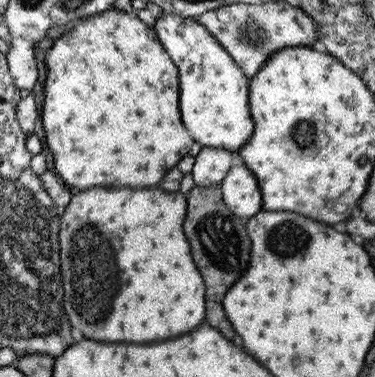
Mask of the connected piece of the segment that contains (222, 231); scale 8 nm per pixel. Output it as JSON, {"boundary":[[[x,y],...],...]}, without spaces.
{"boundary":[[[194,184],[186,195],[186,218],[184,218],[184,236],[192,246],[192,262],[200,272],[206,284],[206,322],[216,328],[222,336],[234,338],[234,330],[228,324],[220,300],[226,290],[234,284],[234,280],[246,270],[248,266],[248,250],[250,242],[244,232],[246,219],[232,214],[222,203],[219,185],[200,186]]]}

